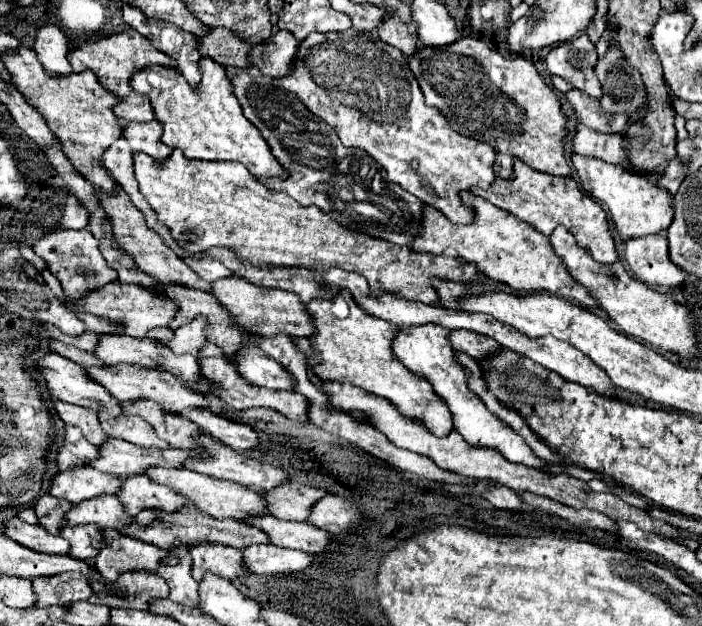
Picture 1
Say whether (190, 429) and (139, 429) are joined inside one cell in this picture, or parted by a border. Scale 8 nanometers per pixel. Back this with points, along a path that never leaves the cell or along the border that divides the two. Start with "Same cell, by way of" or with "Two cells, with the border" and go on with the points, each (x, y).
Two cells, with the border (123, 414), (138, 416), (144, 419), (146, 423), (152, 426), (156, 435), (168, 443), (169, 447)

